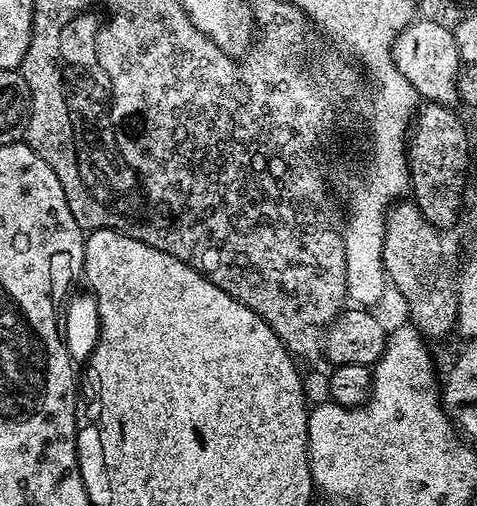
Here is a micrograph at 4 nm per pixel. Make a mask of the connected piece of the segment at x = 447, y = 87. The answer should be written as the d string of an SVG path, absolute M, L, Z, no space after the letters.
M416 18L395 38L391 56L399 71L413 85L416 96L427 103L440 103L451 107L460 102L457 81L461 60L454 30L441 25L438 19Z

